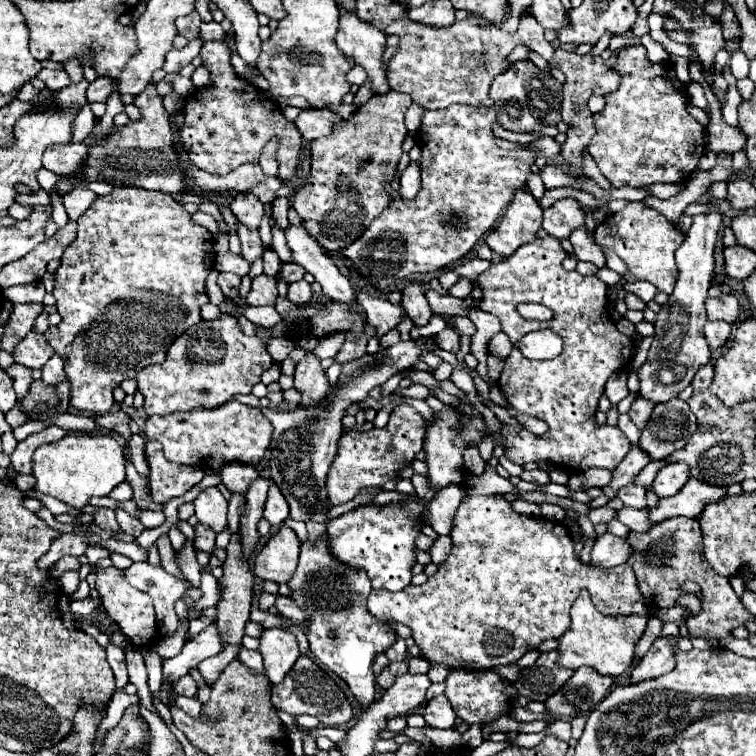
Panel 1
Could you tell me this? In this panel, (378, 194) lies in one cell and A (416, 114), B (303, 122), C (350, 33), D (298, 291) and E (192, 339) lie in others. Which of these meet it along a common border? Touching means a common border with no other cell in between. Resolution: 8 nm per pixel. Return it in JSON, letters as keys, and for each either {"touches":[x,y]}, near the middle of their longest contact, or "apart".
{"A":{"touches":[404,116]},"B":{"touches":[328,132]},"C":{"touches":[383,93]},"D":"apart","E":"apart"}

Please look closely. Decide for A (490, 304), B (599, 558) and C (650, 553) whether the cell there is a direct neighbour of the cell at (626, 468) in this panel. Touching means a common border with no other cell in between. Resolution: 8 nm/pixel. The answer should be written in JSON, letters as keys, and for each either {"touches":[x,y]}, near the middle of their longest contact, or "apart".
{"A":{"touches":[622,458]},"B":"apart","C":"apart"}

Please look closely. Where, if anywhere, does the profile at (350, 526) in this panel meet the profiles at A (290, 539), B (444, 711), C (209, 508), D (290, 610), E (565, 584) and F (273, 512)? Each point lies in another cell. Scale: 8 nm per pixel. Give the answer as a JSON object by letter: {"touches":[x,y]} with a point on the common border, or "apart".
{"A":"apart","B":"apart","C":"apart","D":"apart","E":{"touches":[390,590]},"F":"apart"}

